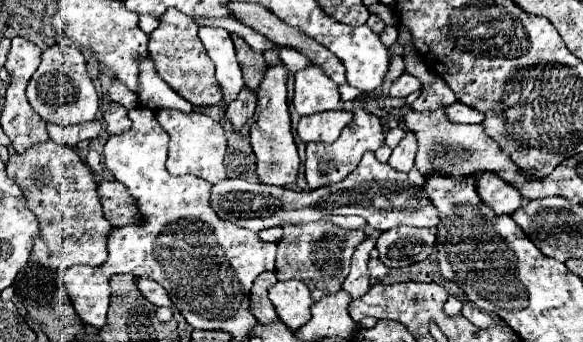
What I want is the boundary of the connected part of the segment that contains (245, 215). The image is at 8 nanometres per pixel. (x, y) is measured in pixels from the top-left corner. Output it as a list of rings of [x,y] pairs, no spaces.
[[[366,153],[360,165],[344,181],[314,191],[292,191],[264,183],[248,183],[244,179],[226,179],[212,185],[210,205],[218,217],[228,219],[238,227],[252,229],[254,233],[282,223],[308,223],[332,215],[360,215],[376,231],[386,231],[398,225],[436,229],[440,223],[438,209],[420,187],[410,185],[408,173],[398,173],[390,169],[390,165],[378,163],[374,153]]]

